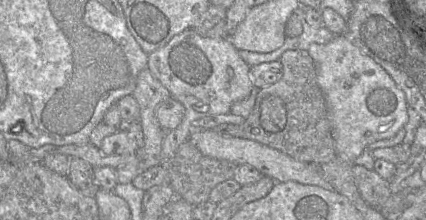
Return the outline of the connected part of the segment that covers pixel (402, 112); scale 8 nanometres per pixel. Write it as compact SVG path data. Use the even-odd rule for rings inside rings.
M335 35L326 44L310 44L308 53L314 61L316 81L325 99L336 156L354 163L369 144L389 139L404 127L408 120L405 94L380 65L363 54L343 35Z

